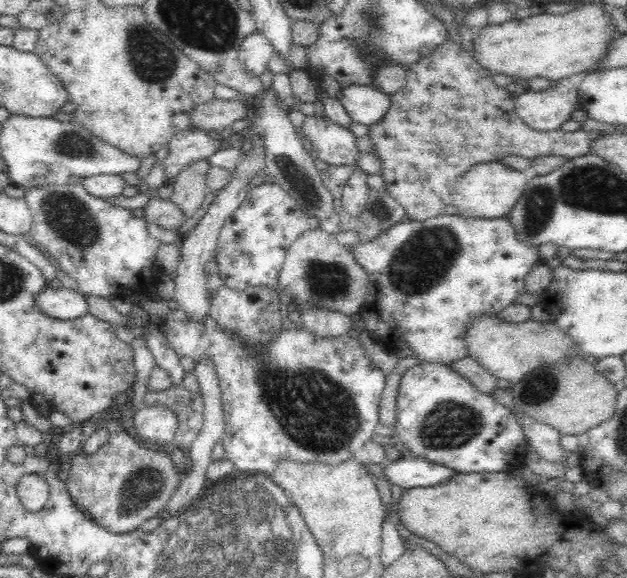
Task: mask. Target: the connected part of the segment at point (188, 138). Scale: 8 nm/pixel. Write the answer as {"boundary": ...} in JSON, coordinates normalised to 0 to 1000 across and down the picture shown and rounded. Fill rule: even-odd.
{"boundary":[[[305,221],[281,232],[266,253],[268,268],[260,277],[262,313],[278,311],[295,287],[308,280],[330,277],[357,249],[325,227]]]}

